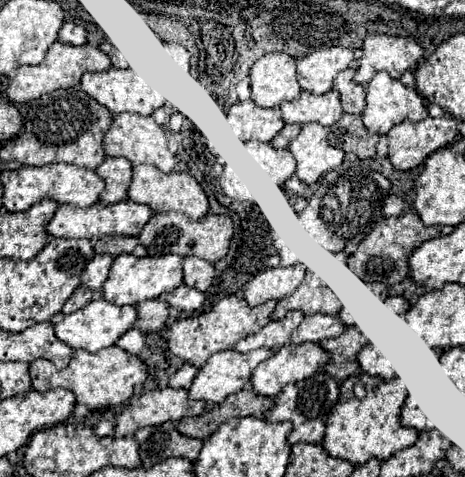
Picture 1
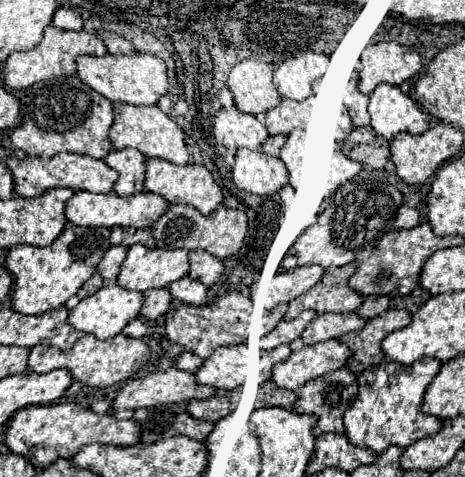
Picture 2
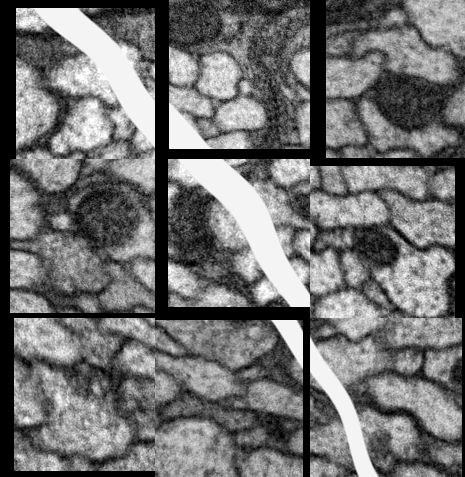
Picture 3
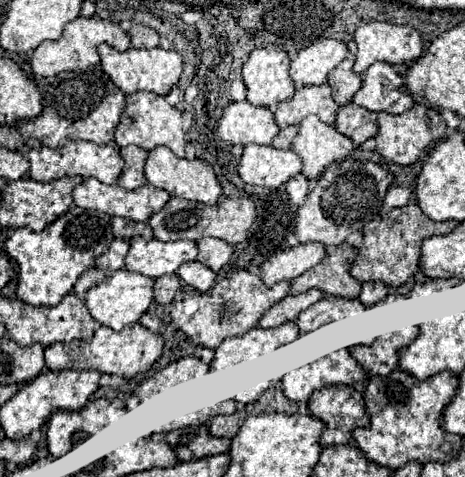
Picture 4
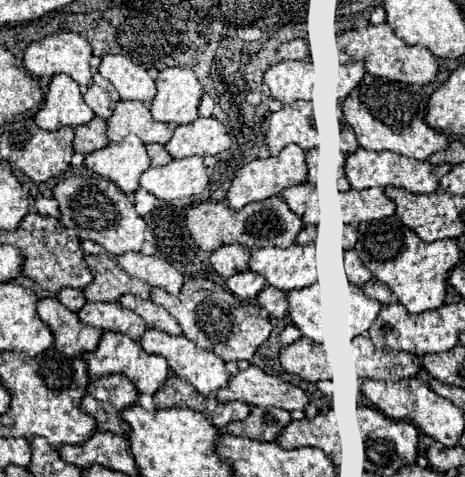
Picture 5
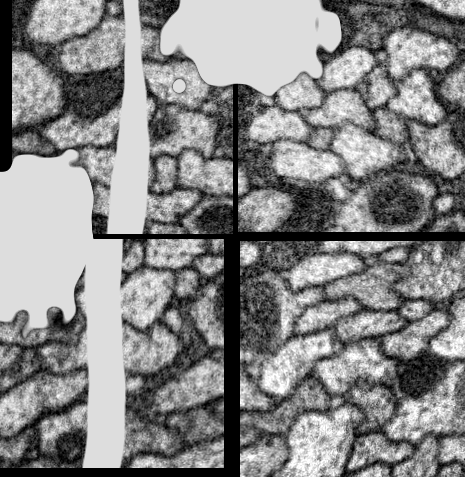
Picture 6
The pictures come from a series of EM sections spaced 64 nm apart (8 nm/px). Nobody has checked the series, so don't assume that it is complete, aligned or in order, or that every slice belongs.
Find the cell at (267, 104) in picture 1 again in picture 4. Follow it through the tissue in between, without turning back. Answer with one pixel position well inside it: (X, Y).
(267, 77)

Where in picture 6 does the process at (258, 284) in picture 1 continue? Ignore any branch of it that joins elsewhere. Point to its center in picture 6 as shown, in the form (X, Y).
(317, 271)

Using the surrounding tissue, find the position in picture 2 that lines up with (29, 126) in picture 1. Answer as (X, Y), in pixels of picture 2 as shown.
(24, 115)

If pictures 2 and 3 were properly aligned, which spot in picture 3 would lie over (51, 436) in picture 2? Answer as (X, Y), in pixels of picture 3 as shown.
(380, 443)

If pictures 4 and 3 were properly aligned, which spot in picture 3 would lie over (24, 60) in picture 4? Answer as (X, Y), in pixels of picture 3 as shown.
(458, 65)

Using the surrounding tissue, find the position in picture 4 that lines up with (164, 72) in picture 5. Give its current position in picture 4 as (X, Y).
(282, 54)

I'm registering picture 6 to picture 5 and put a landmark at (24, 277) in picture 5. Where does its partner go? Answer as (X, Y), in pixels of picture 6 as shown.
(462, 289)

